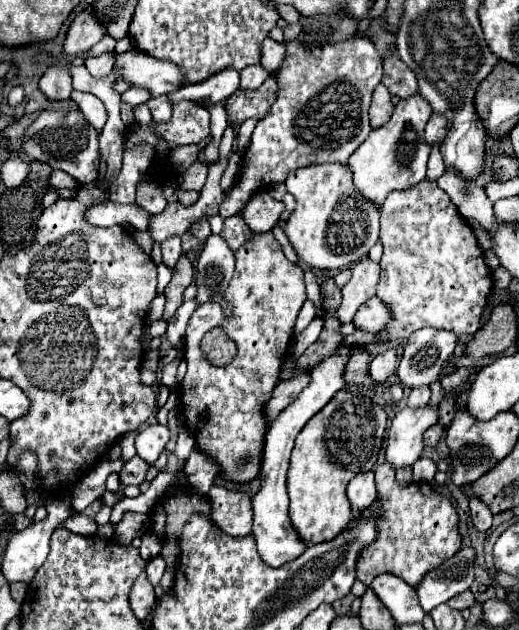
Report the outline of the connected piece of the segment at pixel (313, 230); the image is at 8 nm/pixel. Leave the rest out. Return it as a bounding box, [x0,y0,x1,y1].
[285,162,381,270]

